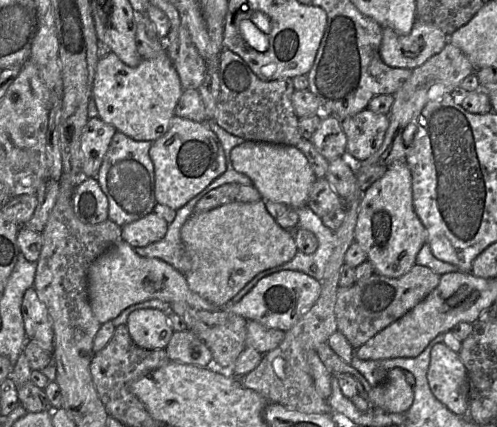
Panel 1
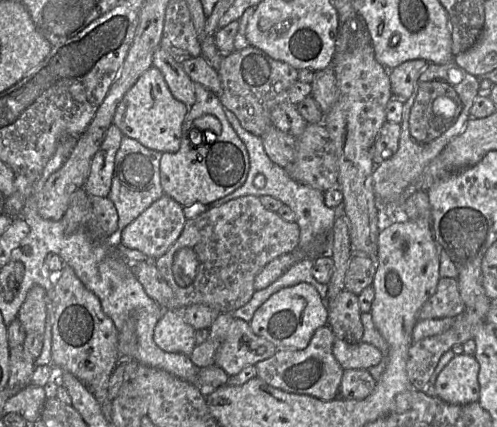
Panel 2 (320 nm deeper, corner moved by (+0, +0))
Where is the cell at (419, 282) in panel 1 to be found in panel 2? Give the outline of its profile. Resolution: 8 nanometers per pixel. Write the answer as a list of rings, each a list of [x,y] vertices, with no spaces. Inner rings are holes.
[[[441,277],[436,292],[420,309],[418,319],[456,318],[464,311],[465,304],[460,296],[457,279]]]

